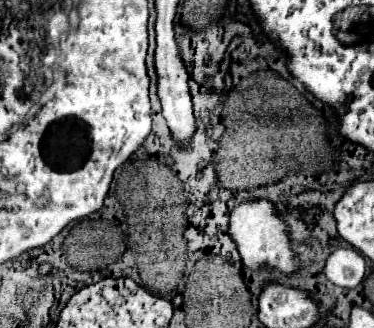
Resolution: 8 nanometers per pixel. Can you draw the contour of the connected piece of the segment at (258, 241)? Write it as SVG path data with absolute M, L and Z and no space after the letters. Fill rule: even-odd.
M252 199L252 201L244 201L242 205L238 205L230 215L230 235L238 243L240 257L248 269L266 267L266 269L278 269L288 275L296 271L298 263L290 249L288 225L282 221L282 217L278 215L276 207L270 201Z

